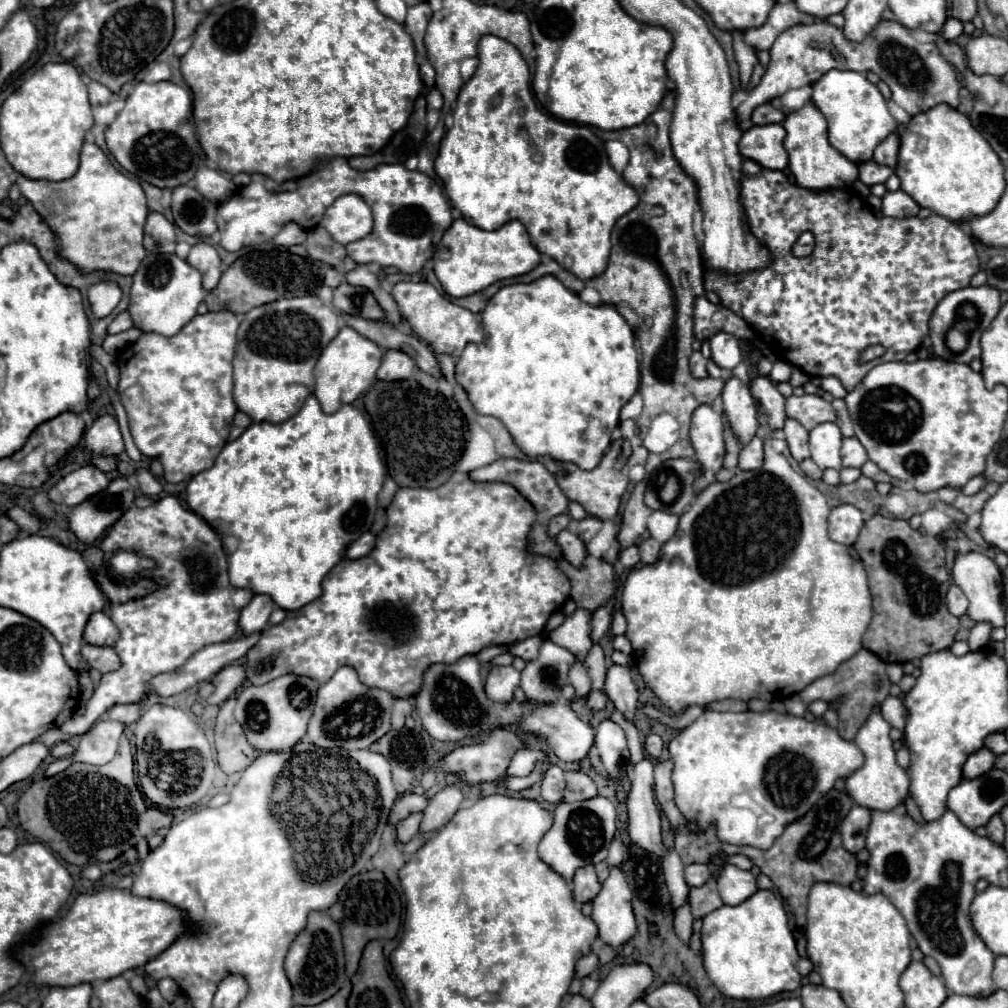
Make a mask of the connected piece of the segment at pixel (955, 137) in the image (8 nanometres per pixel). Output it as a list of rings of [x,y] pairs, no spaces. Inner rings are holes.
[[[937,104],[927,112],[915,114],[907,124],[899,126],[899,142],[901,148],[895,174],[901,178],[901,190],[907,192],[911,198],[915,198],[915,202],[921,208],[929,208],[947,220],[963,222],[969,220],[971,216],[989,214],[997,206],[1005,190],[1005,178],[1003,178],[1005,168],[999,156],[991,150],[989,142],[971,126],[971,120],[959,110],[947,104]]]

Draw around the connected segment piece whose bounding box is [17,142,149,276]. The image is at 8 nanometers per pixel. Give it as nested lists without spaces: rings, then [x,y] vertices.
[[[83,144],[81,164],[75,176],[61,182],[19,176],[17,186],[57,234],[61,258],[73,262],[83,272],[109,270],[129,276],[135,274],[147,254],[143,248],[143,226],[149,214],[145,192],[139,182],[123,176],[97,144]]]

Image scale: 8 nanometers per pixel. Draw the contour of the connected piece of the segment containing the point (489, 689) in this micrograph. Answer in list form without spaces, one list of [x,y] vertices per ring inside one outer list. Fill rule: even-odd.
[[[499,666],[491,670],[485,682],[485,692],[493,702],[507,704],[513,700],[513,690],[517,684],[519,684],[519,672],[513,666]]]

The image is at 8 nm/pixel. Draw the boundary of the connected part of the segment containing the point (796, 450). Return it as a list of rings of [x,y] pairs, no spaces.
[[[787,418],[785,420],[785,426],[783,426],[783,432],[785,432],[785,440],[789,444],[791,456],[797,462],[809,458],[809,444],[807,444],[809,432],[803,428],[803,424],[797,422],[795,418]]]

